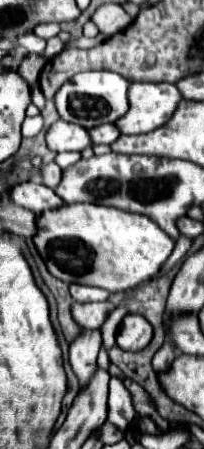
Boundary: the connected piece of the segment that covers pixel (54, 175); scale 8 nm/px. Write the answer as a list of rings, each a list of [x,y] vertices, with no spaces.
[[[55,162],[45,164],[41,174],[43,174],[43,184],[49,186],[49,188],[55,188],[59,184],[59,180],[61,180],[61,168]]]

